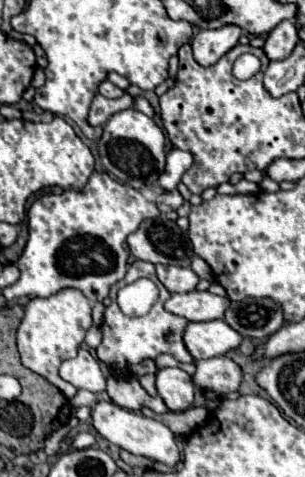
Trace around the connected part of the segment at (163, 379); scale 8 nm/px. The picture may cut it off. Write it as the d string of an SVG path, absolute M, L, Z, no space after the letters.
M164 367L156 373L156 389L170 411L186 411L194 399L192 377L180 367Z

